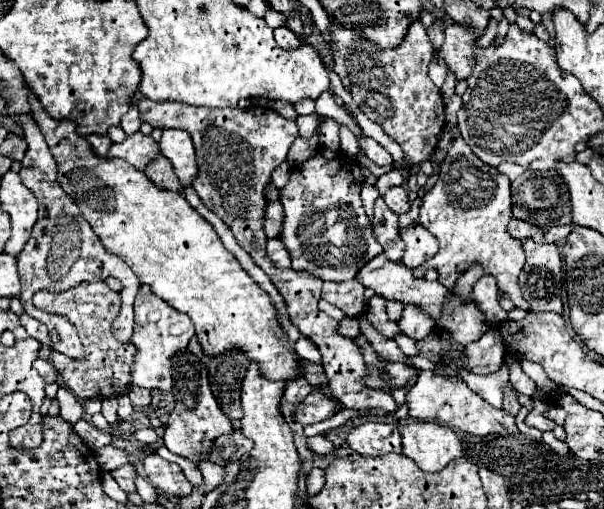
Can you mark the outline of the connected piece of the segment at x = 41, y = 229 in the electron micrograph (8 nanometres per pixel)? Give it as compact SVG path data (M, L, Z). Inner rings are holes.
M23 113L17 117L17 123L23 129L25 141L29 145L29 149L21 161L23 169L19 175L21 175L23 183L33 191L37 197L37 203L39 203L39 219L31 231L29 241L25 243L25 247L21 249L21 253L17 257L17 269L19 269L19 279L21 279L21 303L25 307L25 313L47 325L49 337L51 337L51 349L55 349L67 357L83 357L81 341L77 337L75 327L65 317L43 313L43 311L35 309L31 295L39 289L63 291L81 281L103 281L109 275L113 275L125 287L125 303L121 305L121 313L115 321L115 337L119 337L119 341L129 341L133 335L133 323L135 323L133 321L133 299L137 295L141 281L135 277L135 273L125 265L125 261L121 257L109 253L101 245L99 237L93 233L89 223L85 223L85 219L81 219L81 213L75 207L75 203L71 201L71 197L65 197L65 191L57 183L57 163L41 135L35 119L29 117L29 113Z

